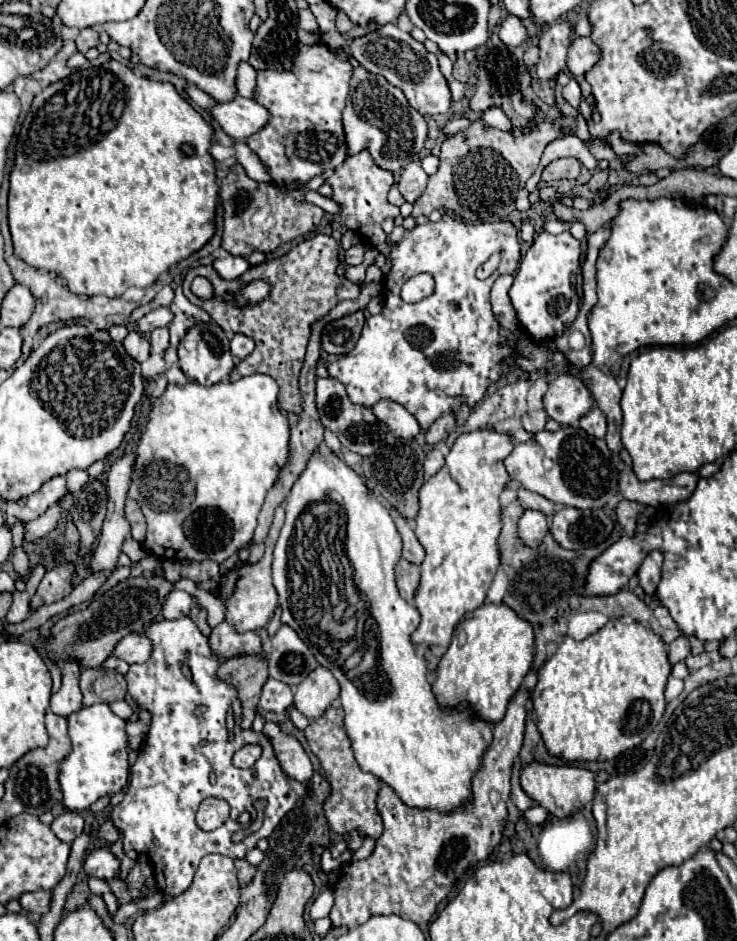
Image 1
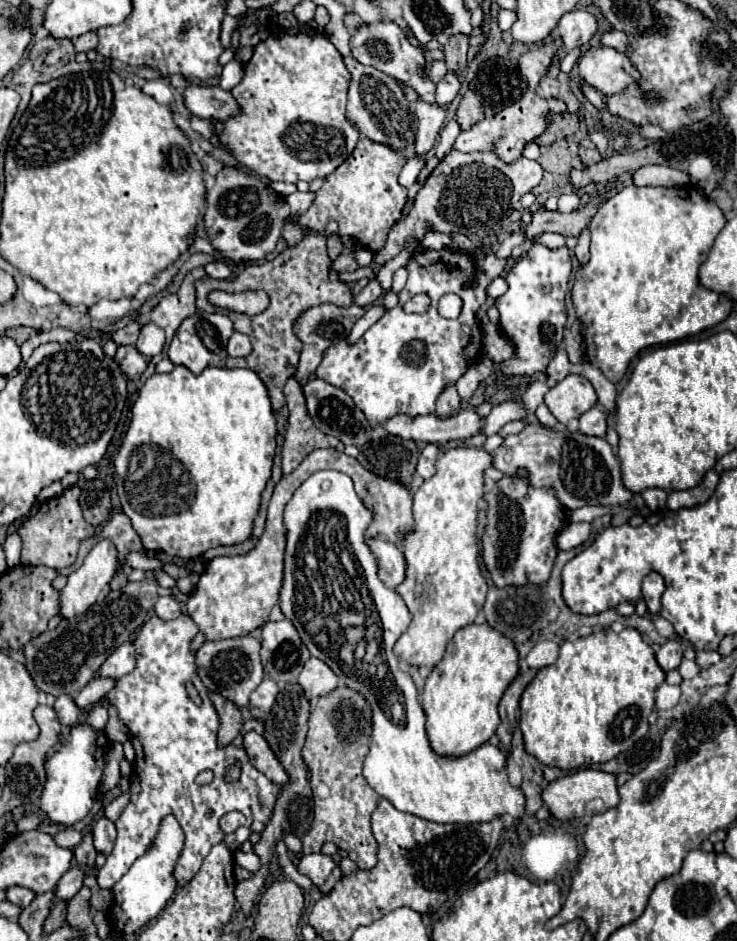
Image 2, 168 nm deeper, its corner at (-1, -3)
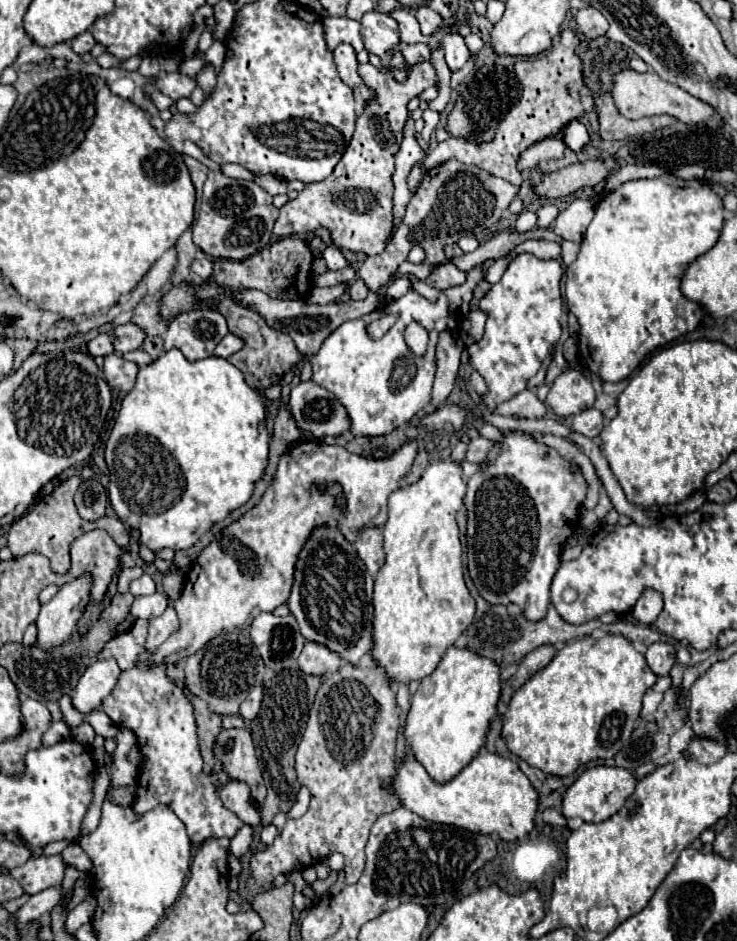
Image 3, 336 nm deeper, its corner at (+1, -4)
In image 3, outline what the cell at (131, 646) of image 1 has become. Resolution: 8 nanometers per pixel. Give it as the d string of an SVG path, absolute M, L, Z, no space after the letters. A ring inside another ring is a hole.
M113 658L93 662L83 672L81 680L77 682L77 686L73 690L73 696L71 696L73 708L81 714L89 714L89 712L101 708L103 698L109 696L109 692L115 688L119 674L121 674L121 670Z

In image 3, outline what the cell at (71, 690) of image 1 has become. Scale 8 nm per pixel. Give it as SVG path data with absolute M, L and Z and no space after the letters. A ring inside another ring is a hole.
M63 720L53 722L53 724L47 728L45 736L43 736L43 746L53 746L53 744L57 744L57 742L61 742L61 740L67 740L69 736L71 736L71 728L69 728Z

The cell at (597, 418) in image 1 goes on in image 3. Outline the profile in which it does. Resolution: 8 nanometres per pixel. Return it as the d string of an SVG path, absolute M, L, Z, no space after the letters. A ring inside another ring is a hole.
M587 408L573 416L571 428L579 434L585 434L587 438L595 438L603 428L603 414L597 408Z

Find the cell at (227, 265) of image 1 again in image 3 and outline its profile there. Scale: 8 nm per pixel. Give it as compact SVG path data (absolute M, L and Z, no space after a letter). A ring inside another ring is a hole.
M199 254L199 256L191 262L191 270L193 270L197 276L201 276L203 280L207 280L207 278L211 276L211 272L213 272L213 262L211 262L205 254Z

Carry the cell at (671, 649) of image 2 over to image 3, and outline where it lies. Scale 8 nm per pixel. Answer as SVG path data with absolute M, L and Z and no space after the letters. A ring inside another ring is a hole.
M669 642L651 644L645 652L645 660L657 676L667 676L671 666L675 664L675 648Z

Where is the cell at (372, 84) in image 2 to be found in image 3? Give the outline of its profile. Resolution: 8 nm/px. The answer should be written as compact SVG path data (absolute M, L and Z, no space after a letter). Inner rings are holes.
M343 42L343 44L339 44L339 46L333 50L333 56L335 56L335 64L337 64L337 70L339 70L341 80L343 80L347 86L359 88L365 100L373 98L373 92L369 92L369 88L363 84L363 80L361 80L359 74L357 74L357 58L355 58L353 46Z

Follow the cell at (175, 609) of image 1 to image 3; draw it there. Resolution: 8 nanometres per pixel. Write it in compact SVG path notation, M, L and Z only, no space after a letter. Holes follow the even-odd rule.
M155 592L151 596L135 596L135 602L131 606L131 614L135 618L145 618L145 620L151 620L151 618L157 618L165 612L167 608L167 596L161 594L161 592Z

